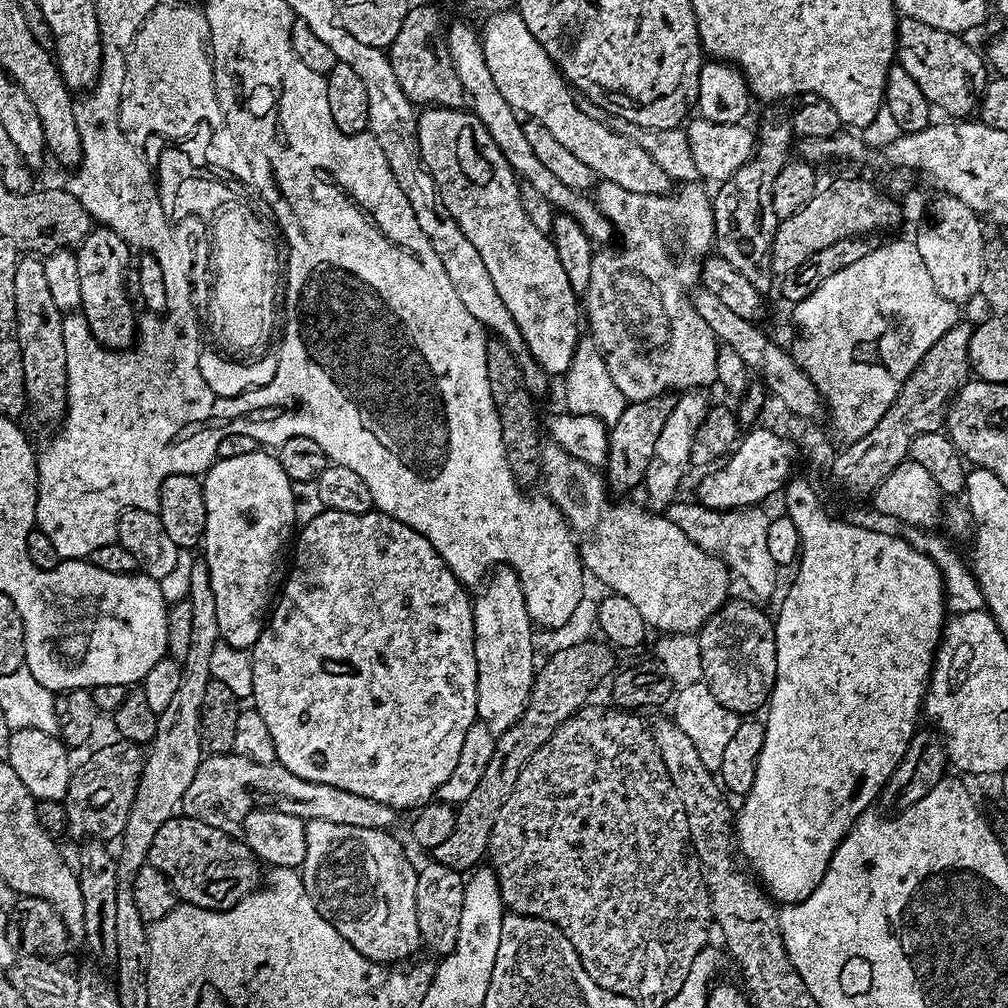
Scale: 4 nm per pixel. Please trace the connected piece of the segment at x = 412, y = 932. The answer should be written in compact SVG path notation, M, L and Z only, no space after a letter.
M309 820L306 824L308 830L308 845L306 846L306 858L302 865L302 875L304 878L304 893L314 902L316 912L358 950L358 954L364 952L364 948L384 948L384 952L392 952L392 948L408 948L410 958L415 957L421 951L420 931L418 930L418 914L414 906L414 890L416 889L417 865L412 865L408 861L408 856L404 853L404 848L391 835L391 831L382 828L363 828L362 826L342 826L341 824L331 824L325 820Z

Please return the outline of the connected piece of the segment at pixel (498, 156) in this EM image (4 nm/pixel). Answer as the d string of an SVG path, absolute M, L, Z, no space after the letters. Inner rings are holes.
M428 106L417 115L416 133L420 158L432 175L432 181L436 183L440 201L444 203L454 222L458 222L462 234L466 234L466 238L474 242L474 250L478 250L478 255L482 257L482 263L486 265L486 271L494 282L494 290L498 290L498 298L502 298L506 310L510 310L518 326L526 351L545 372L565 373L571 364L578 342L576 341L578 302L567 281L566 272L562 270L553 241L547 235L540 233L522 210L522 200L519 197L520 182L503 156L502 150L494 142L494 138L490 138L490 130L486 130L484 123L470 110Z

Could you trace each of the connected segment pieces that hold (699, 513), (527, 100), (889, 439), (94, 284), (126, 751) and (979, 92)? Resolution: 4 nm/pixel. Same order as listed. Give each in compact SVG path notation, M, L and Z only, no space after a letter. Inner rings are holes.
M672 502L666 508L666 515L674 526L678 526L705 552L719 554L726 561L733 573L740 575L740 580L753 592L757 601L768 600L776 592L776 572L778 566L770 558L766 519L759 507L753 506L743 510L713 512L710 508L701 508L699 503L678 504ZM760 599L760 600L759 600Z
M519 11L493 12L485 20L488 21L484 24L484 32L482 28L482 43L486 66L494 78L494 86L498 86L502 98L506 98L506 102L510 102L510 106L515 108L517 113L537 120L542 126L546 126L546 130L550 130L550 134L554 134L554 138L558 138L558 142L562 142L562 146L566 146L566 150L570 150L570 154L575 154L581 162L586 162L586 166L590 166L590 170L600 180L614 182L618 186L622 186L622 190L630 190L634 194L658 196L669 191L670 179L667 174L663 172L657 162L652 160L650 154L641 145L635 144L622 134L615 133L602 122L590 118L590 114L583 112L573 89L566 83L563 75L546 54L546 50L542 50L542 46L534 38L534 34L530 34Z
M964 322L957 323L955 328L942 334L942 338L930 346L920 359L920 364L903 381L894 402L875 424L878 430L870 436L870 440L884 440L880 442L880 448L890 454L890 462L892 458L896 460L896 454L907 454L909 442L918 432L936 432L943 427L946 403L970 376L967 347L971 336L972 328L964 325Z
M107 226L93 227L76 252L78 279L82 285L79 311L86 318L96 341L113 350L131 349L138 335L138 312L132 309L132 304L128 301L128 252L130 252L128 243Z
M121 742L114 746L95 749L93 756L81 768L77 767L68 783L63 803L68 819L67 835L99 838L110 841L112 831L123 829L140 785L144 769L145 749L138 744Z
M901 19L896 25L896 50L898 64L918 82L922 94L926 94L928 103L949 112L949 117L964 118L968 111L975 109L978 98L983 96L984 87L990 79L990 68L985 57L980 56L967 44L963 35L938 30L926 26L926 22Z

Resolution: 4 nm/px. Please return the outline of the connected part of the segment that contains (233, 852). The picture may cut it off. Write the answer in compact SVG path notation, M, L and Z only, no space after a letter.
M173 814L166 822L162 822L158 834L154 834L154 842L150 842L148 851L148 864L160 869L167 876L169 884L172 885L172 891L185 905L213 910L232 908L238 902L242 902L245 895L257 887L258 861L243 839L236 837L235 840L228 832L231 831L215 828L206 822L198 822L183 814Z

